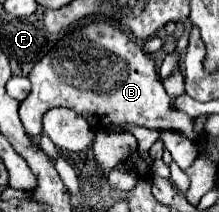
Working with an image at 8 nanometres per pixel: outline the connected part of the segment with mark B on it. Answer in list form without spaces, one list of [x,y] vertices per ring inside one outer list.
[[[92,21],[70,29],[50,53],[46,53],[30,71],[32,91],[20,103],[20,119],[30,137],[42,133],[42,115],[52,107],[68,107],[82,115],[94,131],[110,125],[132,123],[148,129],[172,129],[194,137],[192,119],[186,113],[170,109],[170,97],[156,75],[156,65],[138,43],[126,37],[120,27],[108,21]]]

